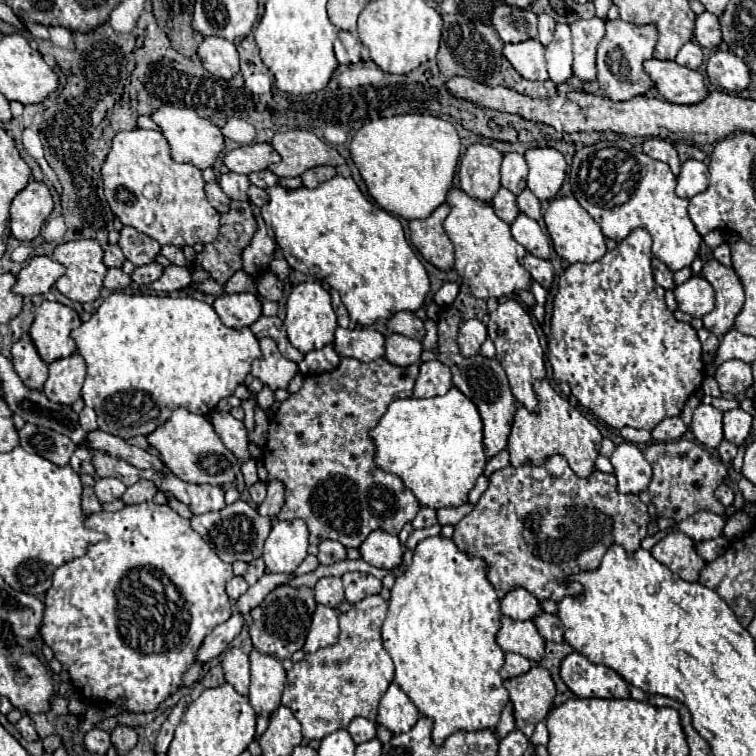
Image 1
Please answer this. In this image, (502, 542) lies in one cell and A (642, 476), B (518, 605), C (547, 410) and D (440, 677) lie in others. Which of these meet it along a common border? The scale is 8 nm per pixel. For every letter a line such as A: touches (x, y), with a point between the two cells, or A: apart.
A: touches (617, 487)
B: touches (525, 590)
C: touches (548, 458)
D: touches (483, 560)

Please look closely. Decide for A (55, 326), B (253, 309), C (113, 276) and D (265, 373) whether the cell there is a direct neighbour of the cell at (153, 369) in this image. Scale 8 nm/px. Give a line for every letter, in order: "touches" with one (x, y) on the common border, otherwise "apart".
A: touches (73, 338)
B: touches (224, 322)
C: touches (115, 291)
D: touches (258, 358)

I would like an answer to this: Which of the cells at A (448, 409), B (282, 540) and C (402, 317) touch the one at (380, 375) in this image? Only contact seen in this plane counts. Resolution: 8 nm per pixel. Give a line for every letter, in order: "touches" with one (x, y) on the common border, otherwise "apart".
A: touches (376, 452)
B: touches (303, 520)
C: apart

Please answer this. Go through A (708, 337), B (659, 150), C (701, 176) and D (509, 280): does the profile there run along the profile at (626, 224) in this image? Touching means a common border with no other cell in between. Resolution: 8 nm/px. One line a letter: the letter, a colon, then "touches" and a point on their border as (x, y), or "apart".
A: apart
B: touches (659, 160)
C: touches (677, 194)
D: apart

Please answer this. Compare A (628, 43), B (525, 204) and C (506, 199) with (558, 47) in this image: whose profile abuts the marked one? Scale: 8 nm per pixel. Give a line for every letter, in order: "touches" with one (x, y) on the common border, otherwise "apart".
A: apart
B: apart
C: apart

